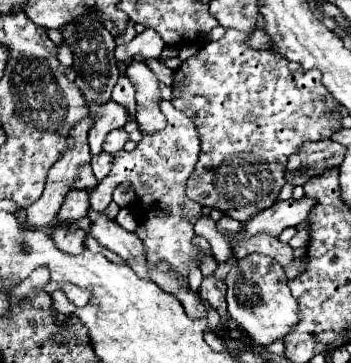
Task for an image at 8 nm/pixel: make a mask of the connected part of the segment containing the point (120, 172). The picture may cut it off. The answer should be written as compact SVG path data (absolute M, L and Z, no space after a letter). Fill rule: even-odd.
M161 101L161 113L167 119L167 127L155 135L143 137L135 151L121 150L115 154L113 169L91 192L89 202L92 209L103 212L104 206L112 200L115 187L123 181L131 181L137 193L135 209L143 215L135 235L145 243L149 265L167 261L175 271L189 275L189 261L195 255L203 257L203 253L191 243L191 237L195 235L193 225L199 219L201 205L185 197L185 181L189 179L199 157L199 135L195 123L187 115L181 115L171 101Z

